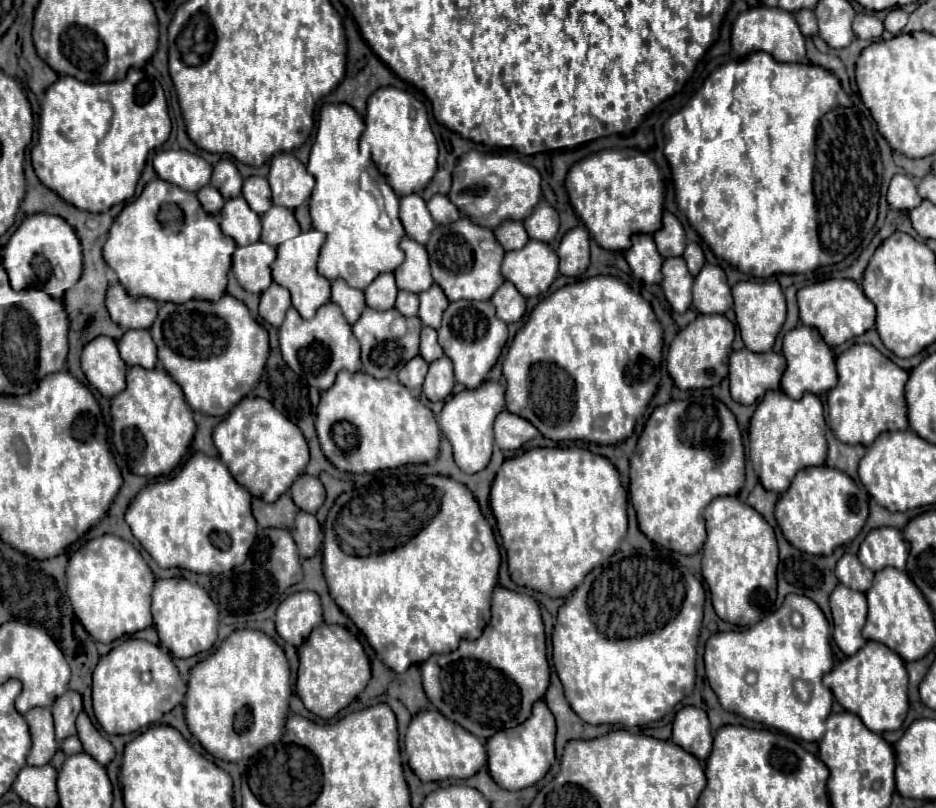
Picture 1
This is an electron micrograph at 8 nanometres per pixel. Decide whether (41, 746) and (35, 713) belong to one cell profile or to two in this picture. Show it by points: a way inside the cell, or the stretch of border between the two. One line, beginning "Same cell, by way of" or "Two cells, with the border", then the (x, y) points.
Same cell, by way of (36, 730)

